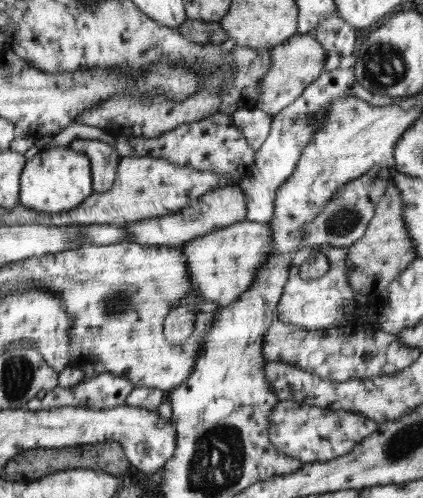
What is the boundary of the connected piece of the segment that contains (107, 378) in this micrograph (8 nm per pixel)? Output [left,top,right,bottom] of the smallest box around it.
[25,373,134,411]

